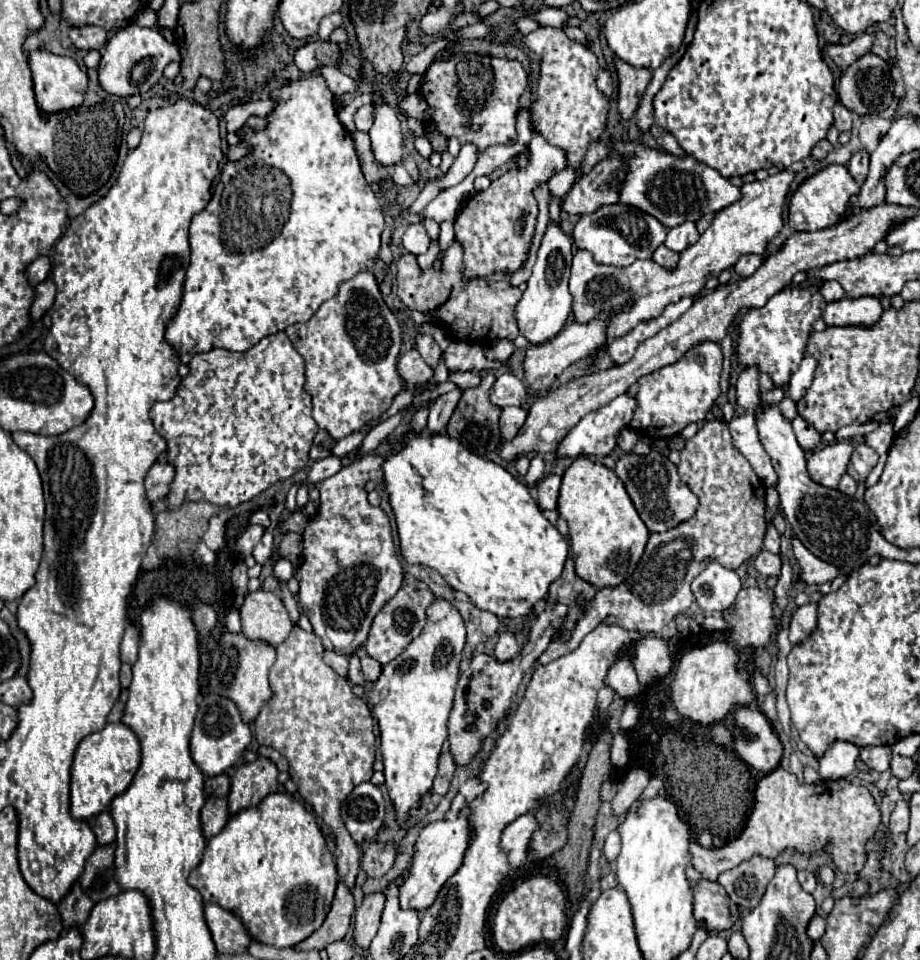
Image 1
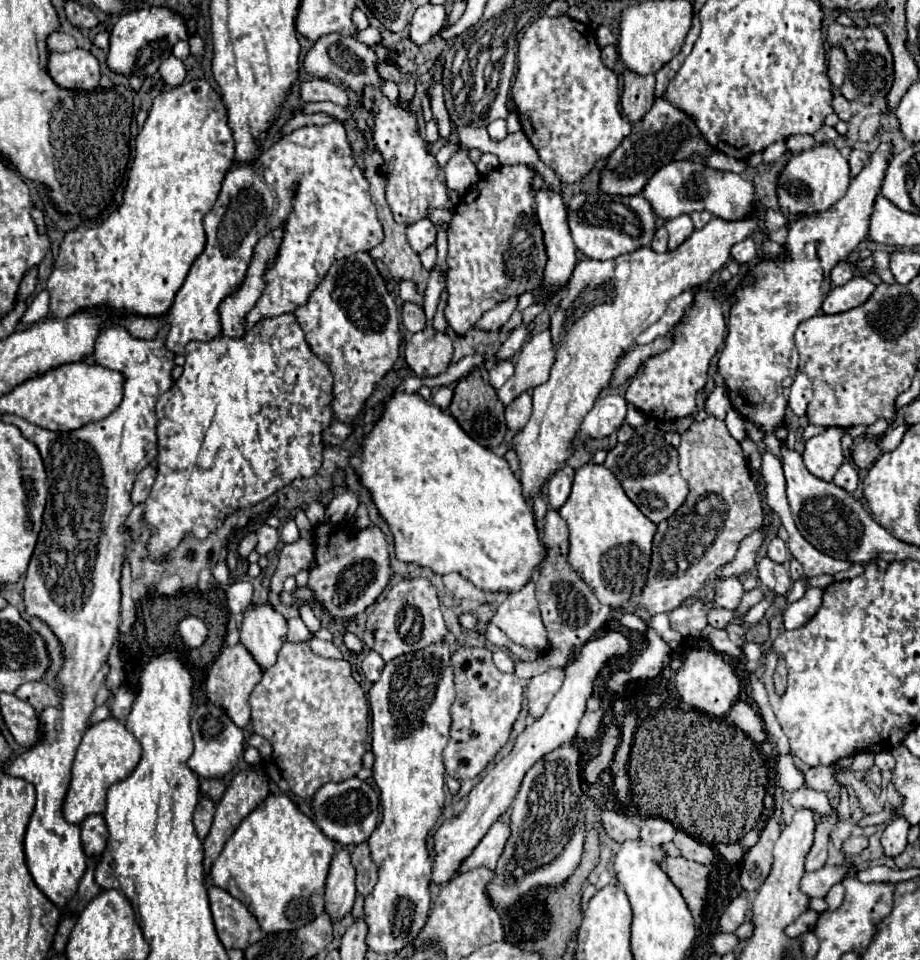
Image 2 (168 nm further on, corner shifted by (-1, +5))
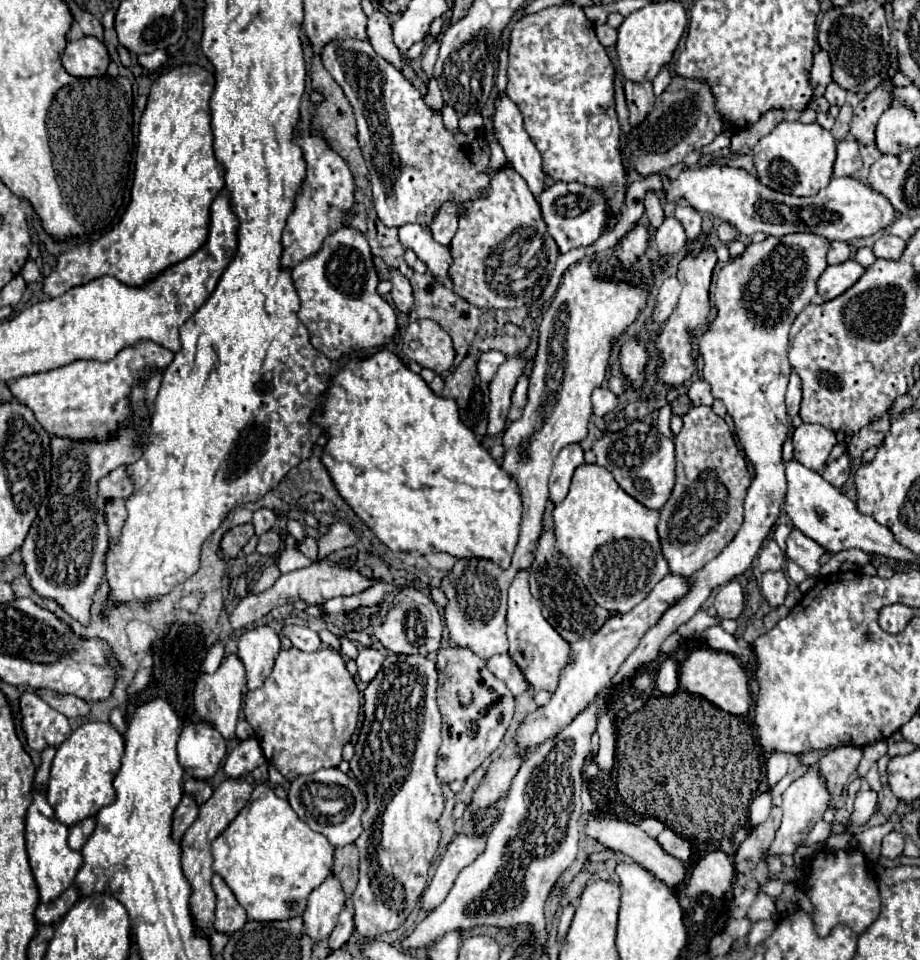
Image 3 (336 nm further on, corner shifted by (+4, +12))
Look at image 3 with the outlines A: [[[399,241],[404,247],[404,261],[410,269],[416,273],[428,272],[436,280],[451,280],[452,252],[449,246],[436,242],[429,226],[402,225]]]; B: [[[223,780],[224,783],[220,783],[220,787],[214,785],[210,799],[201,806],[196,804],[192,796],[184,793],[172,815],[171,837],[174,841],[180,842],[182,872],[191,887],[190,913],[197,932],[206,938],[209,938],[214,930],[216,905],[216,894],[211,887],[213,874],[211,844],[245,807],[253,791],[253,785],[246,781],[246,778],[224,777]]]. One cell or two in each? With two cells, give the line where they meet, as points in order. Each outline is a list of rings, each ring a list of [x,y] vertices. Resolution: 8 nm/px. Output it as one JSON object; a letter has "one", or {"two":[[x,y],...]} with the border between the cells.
{"A":{"two":[[404,250],[409,248],[424,264],[427,271]]},"B":{"two":[[199,806],[195,818],[183,832],[180,841]]}}

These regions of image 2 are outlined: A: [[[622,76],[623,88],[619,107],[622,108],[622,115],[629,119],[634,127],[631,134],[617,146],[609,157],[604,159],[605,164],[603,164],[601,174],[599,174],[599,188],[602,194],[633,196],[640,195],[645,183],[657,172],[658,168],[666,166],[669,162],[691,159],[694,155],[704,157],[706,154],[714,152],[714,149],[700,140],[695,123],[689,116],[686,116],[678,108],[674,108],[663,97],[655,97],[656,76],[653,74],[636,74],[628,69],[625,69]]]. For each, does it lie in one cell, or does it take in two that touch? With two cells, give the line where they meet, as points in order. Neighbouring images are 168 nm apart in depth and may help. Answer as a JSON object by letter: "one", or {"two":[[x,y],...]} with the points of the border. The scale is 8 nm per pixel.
{"A":{"two":[[656,97],[650,108],[634,125]]}}

